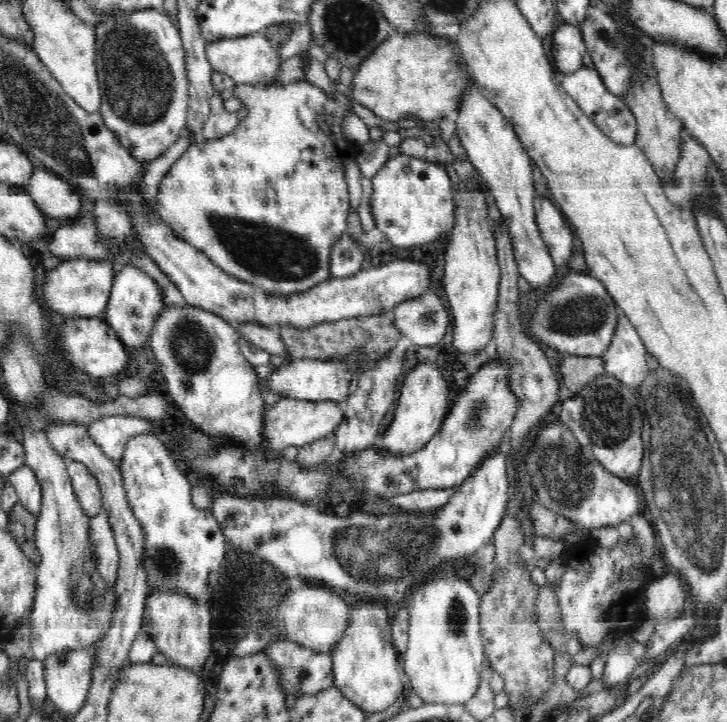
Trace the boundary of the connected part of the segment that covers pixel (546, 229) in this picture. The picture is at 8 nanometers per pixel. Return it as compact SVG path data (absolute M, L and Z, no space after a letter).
M537 197L534 200L535 219L542 240L548 247L555 266L562 266L572 256L573 229L566 224L565 216L554 202Z

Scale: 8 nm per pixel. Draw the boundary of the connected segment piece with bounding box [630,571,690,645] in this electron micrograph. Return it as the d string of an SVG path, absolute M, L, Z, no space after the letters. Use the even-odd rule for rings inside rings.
M675 571L657 576L654 582L646 587L644 618L647 624L630 632L632 640L646 645L652 638L652 632L656 630L655 623L682 618L686 602L690 598L689 589Z

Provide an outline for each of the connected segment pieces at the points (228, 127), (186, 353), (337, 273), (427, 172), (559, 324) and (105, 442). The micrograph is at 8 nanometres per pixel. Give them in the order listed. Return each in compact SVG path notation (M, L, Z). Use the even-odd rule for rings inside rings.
M218 91L208 100L210 116L202 128L201 136L204 139L219 139L232 132L239 120L236 112L230 112L223 106L223 98Z
M191 304L165 305L158 322L155 322L150 337L150 348L160 364L160 372L164 376L167 396L176 400L188 420L200 428L201 432L210 436L222 436L223 440L231 440L232 444L246 444L249 449L270 449L263 439L263 414L266 405L263 401L262 390L258 388L258 377L254 365L242 354L239 330L225 318L195 307Z
M344 231L332 245L330 253L330 274L333 278L346 278L362 270L365 251L348 231Z
M400 153L367 182L370 207L376 226L395 248L428 245L454 226L454 196L448 173L439 163L430 163Z
M569 274L530 310L528 336L556 352L572 356L602 356L612 342L618 322L617 304L606 287L589 274Z
M106 416L93 421L87 428L87 435L121 472L122 456L128 442L138 434L154 434L151 421L138 416Z

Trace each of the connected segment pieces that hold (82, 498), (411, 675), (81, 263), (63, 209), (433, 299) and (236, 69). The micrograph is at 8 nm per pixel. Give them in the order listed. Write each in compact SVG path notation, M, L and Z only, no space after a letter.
M69 462L67 470L82 511L90 517L97 515L102 510L102 495L97 478L80 462Z
M436 578L412 590L412 598L408 602L409 640L402 654L404 672L408 675L410 686L424 703L465 704L473 696L484 672L485 652L483 649L480 597L470 585L468 579Z
M74 258L62 261L44 275L42 302L50 312L69 318L99 318L104 316L111 286L116 276L114 264L103 260Z
M43 168L34 170L29 182L27 193L38 211L46 217L67 219L79 215L81 193L74 192L66 179Z
M429 291L418 299L405 300L393 308L394 324L418 346L438 344L450 326L442 299Z
M263 33L211 43L206 47L206 55L214 71L228 74L238 85L250 84L256 87L258 82L267 82L268 86L278 85L276 76L280 74L283 62L278 55L278 48L274 47Z

